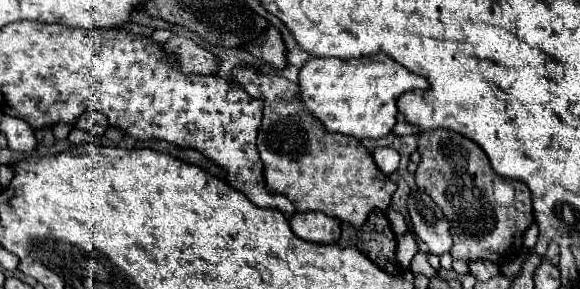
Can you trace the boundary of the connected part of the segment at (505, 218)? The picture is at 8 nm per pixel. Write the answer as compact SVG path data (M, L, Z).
M452 130L422 132L418 152L422 160L416 170L416 184L434 198L450 222L454 240L450 250L452 258L464 262L498 260L496 252L500 252L502 264L516 260L522 254L522 236L534 222L530 188L520 180L512 180L516 188L514 202L510 206L498 206L492 200L492 184L498 180L498 174L490 168L488 156L478 144Z

